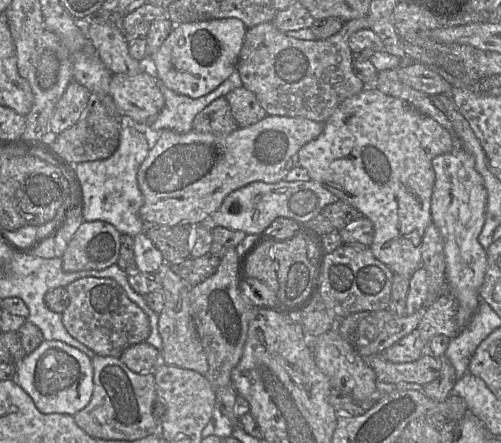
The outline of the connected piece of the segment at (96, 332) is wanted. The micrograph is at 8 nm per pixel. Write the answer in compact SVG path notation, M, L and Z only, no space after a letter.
M85 277L70 283L65 289L70 303L62 313L63 325L73 338L87 346L96 355L120 358L130 346L146 342L151 333L149 317L128 298L124 289L113 279Z

